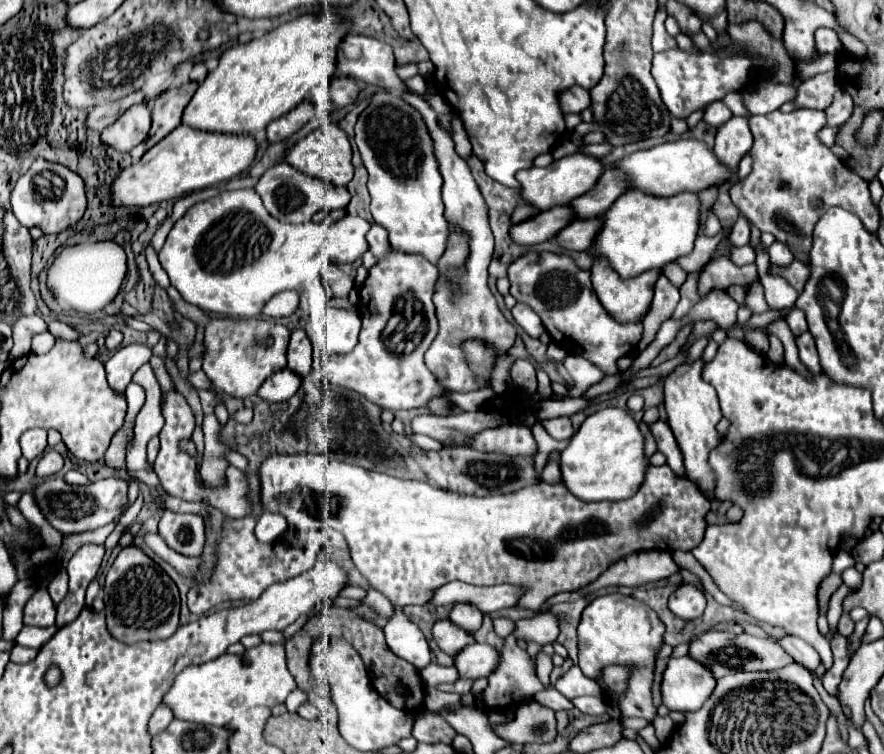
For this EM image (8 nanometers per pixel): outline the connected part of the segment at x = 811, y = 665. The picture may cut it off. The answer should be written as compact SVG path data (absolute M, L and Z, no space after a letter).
M787 634L787 636L779 638L777 642L779 642L779 646L781 646L795 662L799 662L801 666L805 666L807 670L815 670L815 668L819 666L819 662L821 662L819 654L817 654L805 640L801 640L799 636Z

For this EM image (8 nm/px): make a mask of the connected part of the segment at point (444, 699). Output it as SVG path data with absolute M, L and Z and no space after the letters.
M427 687L425 691L425 707L429 711L437 712L448 704L456 704L460 701L461 695L455 693L446 693L437 688Z

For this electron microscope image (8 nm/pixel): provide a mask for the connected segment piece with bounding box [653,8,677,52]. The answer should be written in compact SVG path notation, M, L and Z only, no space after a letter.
M659 8L655 22L653 22L653 50L655 52L677 48L675 40L665 30L665 20L667 20L667 12L665 12L665 8Z

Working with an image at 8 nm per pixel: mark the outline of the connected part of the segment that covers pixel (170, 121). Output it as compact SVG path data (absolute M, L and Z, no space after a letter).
M187 82L179 88L171 88L147 100L147 108L151 110L151 130L149 130L149 138L131 150L133 162L137 162L151 146L155 146L161 138L165 138L173 128L179 126L181 112L195 94L197 86L199 86L197 82Z

